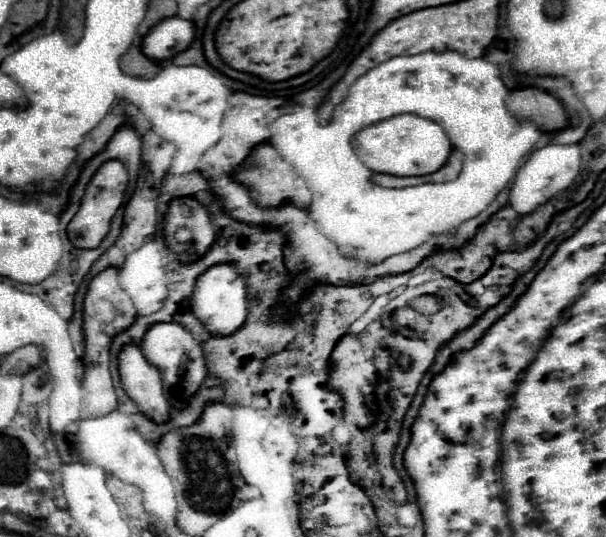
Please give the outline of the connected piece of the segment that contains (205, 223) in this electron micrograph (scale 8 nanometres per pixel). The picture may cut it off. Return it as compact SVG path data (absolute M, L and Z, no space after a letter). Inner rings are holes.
M179 196L169 202L169 210L165 214L165 240L181 262L195 262L201 258L201 254L205 254L205 250L213 244L213 238L215 230L207 208L197 198ZM179 228L189 228L193 232L191 240L177 242L175 232Z

